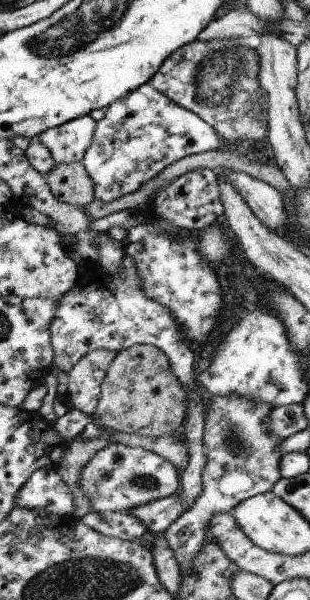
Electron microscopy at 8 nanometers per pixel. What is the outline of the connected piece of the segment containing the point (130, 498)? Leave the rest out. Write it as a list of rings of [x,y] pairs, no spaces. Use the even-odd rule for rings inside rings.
[[[109,443],[83,467],[80,487],[91,501],[93,511],[125,514],[148,502],[177,494],[181,485],[177,471],[167,459],[144,448]]]

